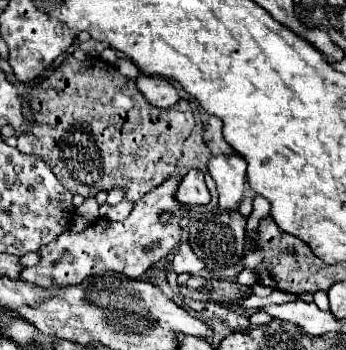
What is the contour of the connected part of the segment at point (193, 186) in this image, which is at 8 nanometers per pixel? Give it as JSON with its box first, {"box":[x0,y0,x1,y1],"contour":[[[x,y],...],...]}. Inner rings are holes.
{"box":[176,168,212,206],"contour":[[[192,168],[182,178],[182,182],[176,190],[176,198],[178,198],[178,202],[188,204],[188,206],[206,206],[212,196],[204,184],[204,172]]]}

